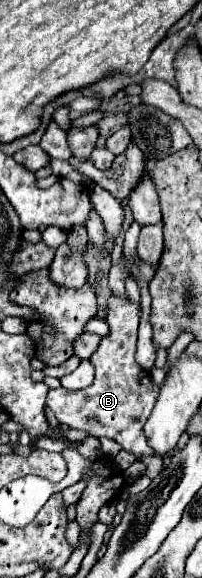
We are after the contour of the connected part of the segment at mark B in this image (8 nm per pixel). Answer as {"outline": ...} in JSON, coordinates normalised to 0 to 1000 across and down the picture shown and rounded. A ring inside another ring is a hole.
{"outline":[[[554,509],[535,516],[525,561],[545,567],[535,581],[495,588],[485,606],[446,616],[455,633],[475,637],[465,664],[406,675],[277,671],[228,685],[228,702],[267,713],[297,734],[327,734],[376,744],[436,747],[465,758],[554,758],[614,779],[653,782],[673,792],[743,789],[752,779],[713,758],[713,730],[733,727],[762,696],[802,664],[772,664],[733,640],[673,626],[673,578],[693,557],[693,526],[644,516],[594,516]]]}

